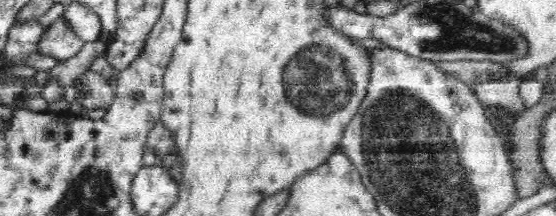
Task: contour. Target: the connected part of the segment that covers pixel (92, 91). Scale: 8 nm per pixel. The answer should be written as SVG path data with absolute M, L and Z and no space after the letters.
M93 71L84 72L73 86L76 90L75 102L86 108L84 111L107 108L113 100L114 87Z

